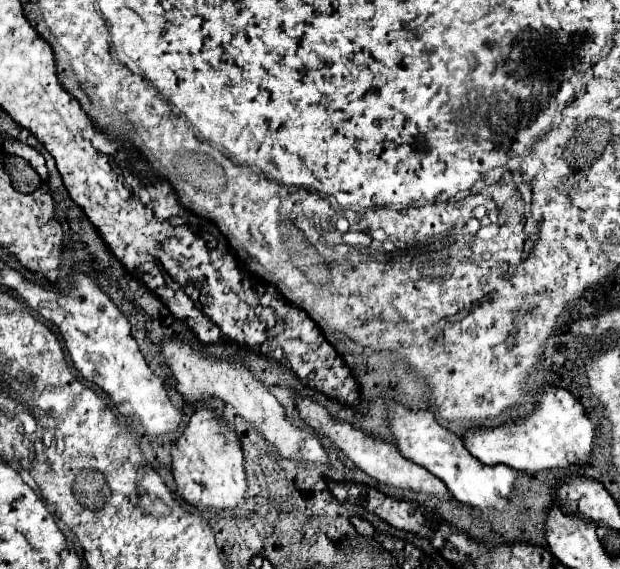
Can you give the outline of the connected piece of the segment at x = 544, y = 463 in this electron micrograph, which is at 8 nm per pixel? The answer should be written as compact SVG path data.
M545 387L539 405L531 417L513 425L501 425L489 431L469 431L465 435L467 451L485 465L509 465L523 473L545 469L563 469L571 465L589 465L595 443L595 423L587 417L581 403L563 389Z

